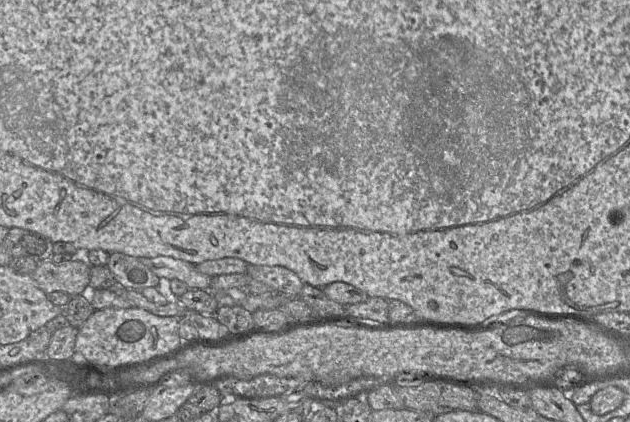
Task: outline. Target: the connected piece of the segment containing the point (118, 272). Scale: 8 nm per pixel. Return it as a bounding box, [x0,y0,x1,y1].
[108,253,160,291]

